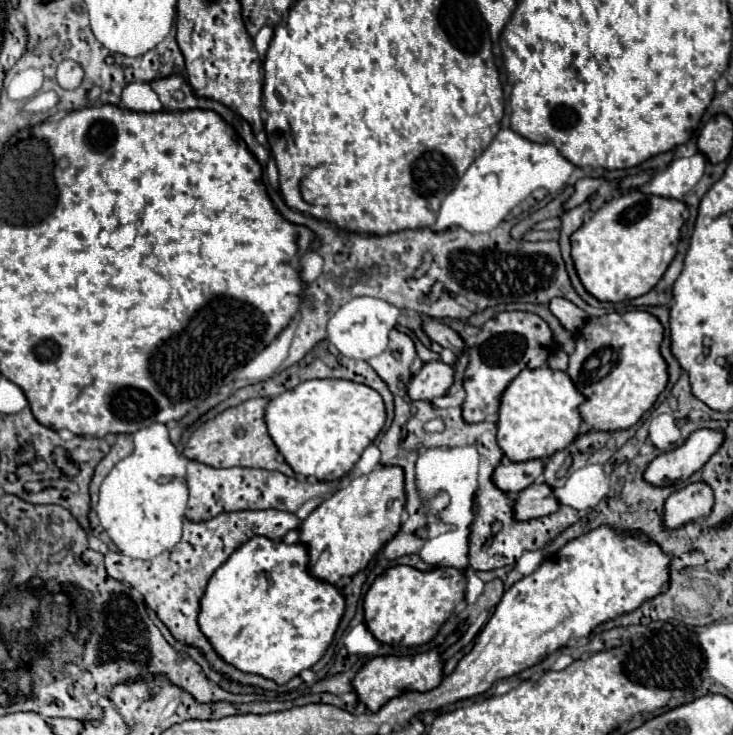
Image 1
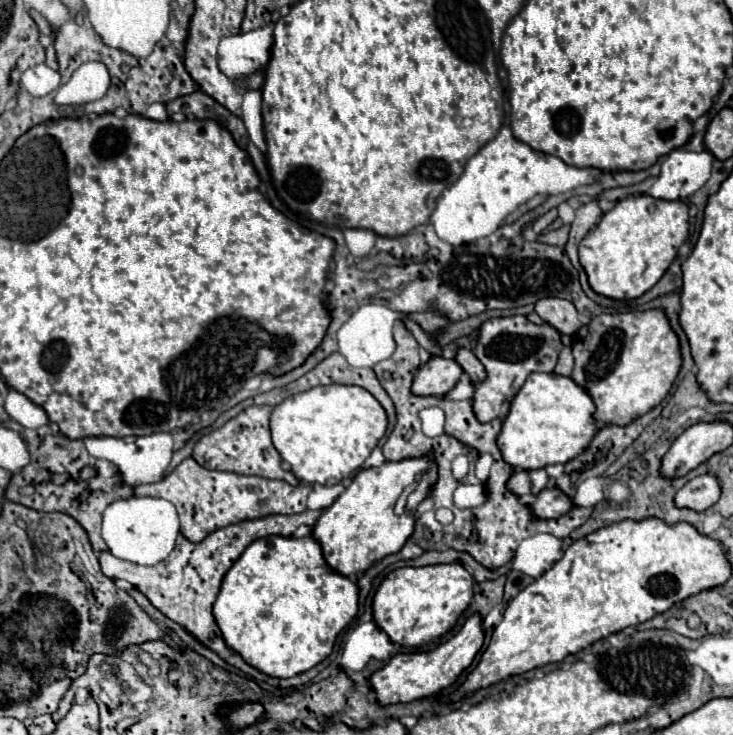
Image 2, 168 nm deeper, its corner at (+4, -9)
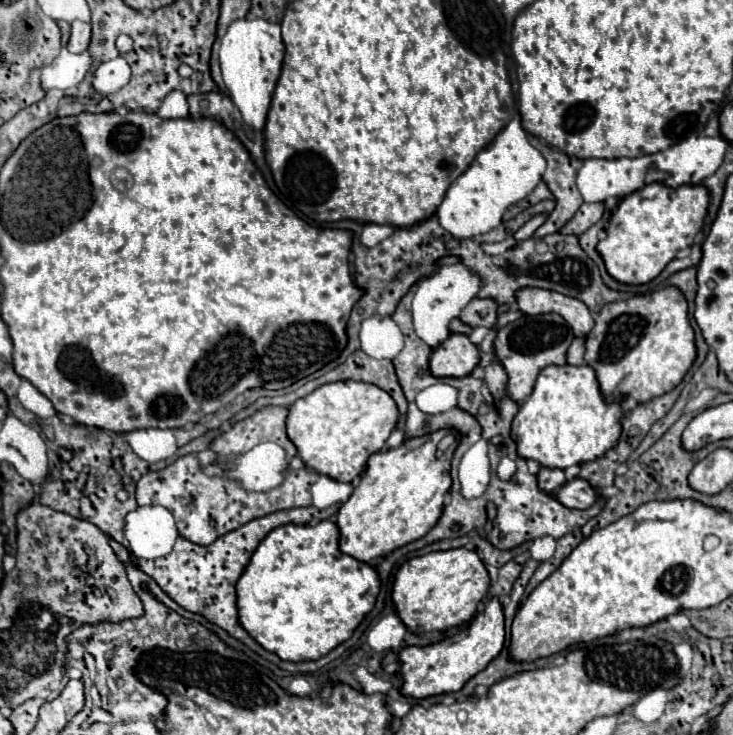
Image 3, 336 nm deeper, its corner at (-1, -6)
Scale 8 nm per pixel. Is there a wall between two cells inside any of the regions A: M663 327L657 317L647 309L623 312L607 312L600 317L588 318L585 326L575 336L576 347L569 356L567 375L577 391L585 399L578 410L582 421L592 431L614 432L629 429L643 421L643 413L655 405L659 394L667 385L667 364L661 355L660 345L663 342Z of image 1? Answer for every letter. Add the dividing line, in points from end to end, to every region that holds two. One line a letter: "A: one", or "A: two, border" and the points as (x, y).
A: one

